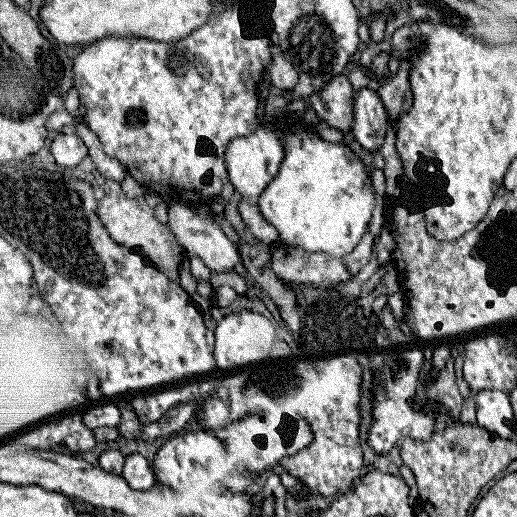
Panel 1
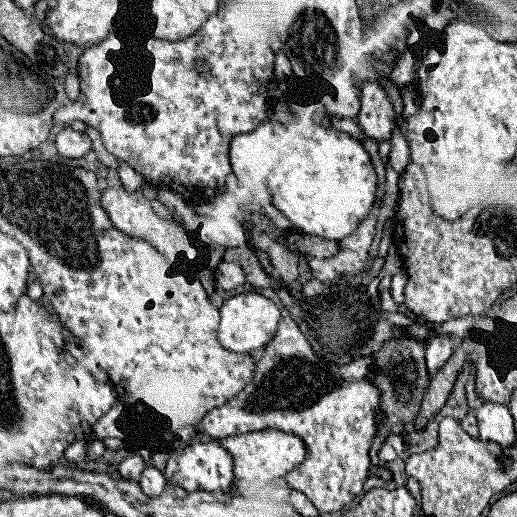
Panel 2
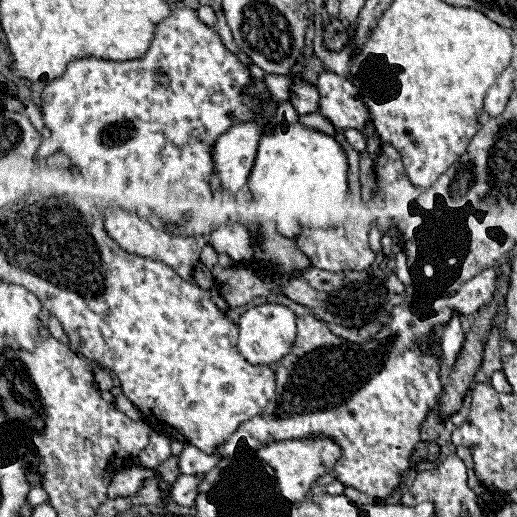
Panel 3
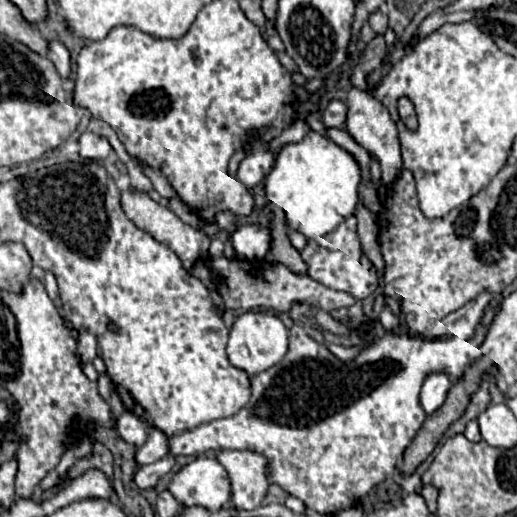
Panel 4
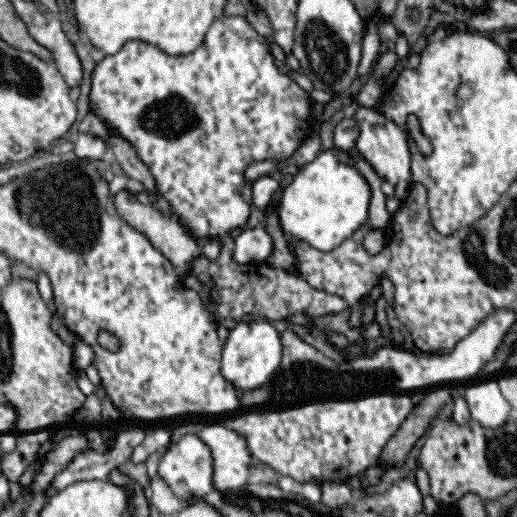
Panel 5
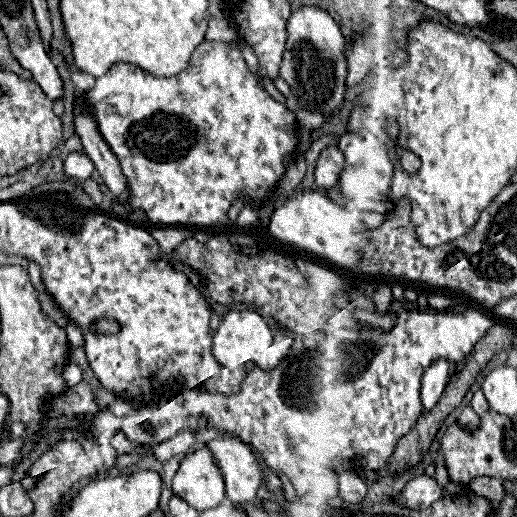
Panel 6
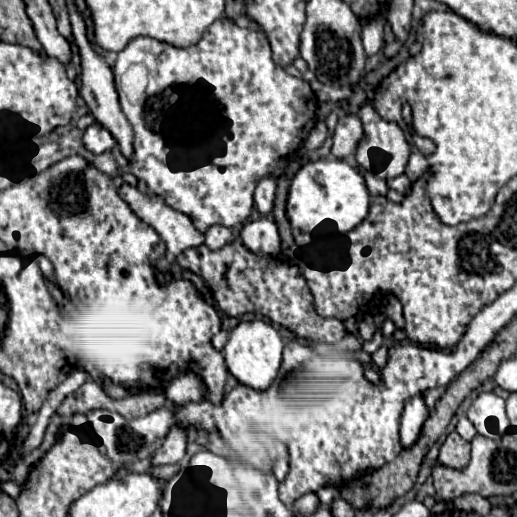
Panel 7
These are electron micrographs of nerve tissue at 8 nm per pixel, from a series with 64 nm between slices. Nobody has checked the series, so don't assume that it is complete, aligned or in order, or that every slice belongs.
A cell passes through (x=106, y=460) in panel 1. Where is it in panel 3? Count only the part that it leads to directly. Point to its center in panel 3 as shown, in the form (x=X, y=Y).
(x=185, y=490)

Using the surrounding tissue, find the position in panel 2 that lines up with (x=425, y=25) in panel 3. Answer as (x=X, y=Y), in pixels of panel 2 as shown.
(x=479, y=62)

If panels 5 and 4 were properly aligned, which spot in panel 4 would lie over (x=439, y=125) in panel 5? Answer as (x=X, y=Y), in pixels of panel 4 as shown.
(x=429, y=111)

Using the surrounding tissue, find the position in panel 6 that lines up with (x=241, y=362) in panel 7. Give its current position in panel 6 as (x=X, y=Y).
(x=232, y=358)

